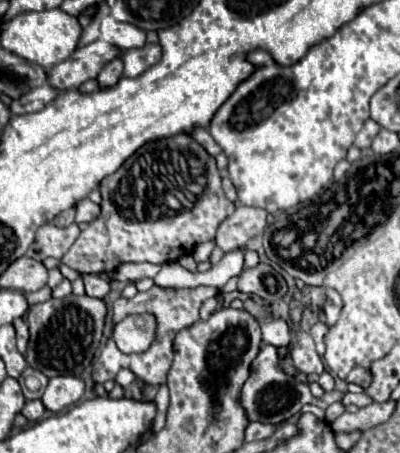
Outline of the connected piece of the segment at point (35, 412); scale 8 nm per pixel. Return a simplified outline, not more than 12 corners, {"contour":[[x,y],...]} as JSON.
{"contour":[[40,400],[24,404],[22,414],[30,422],[40,420],[46,408]]}

